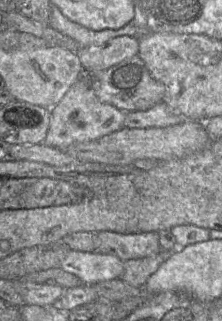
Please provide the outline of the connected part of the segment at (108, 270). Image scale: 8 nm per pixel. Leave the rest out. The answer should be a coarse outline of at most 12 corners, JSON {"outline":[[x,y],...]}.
{"outline":[[67,250],[61,268],[82,284],[119,279],[124,262],[100,252]]}

